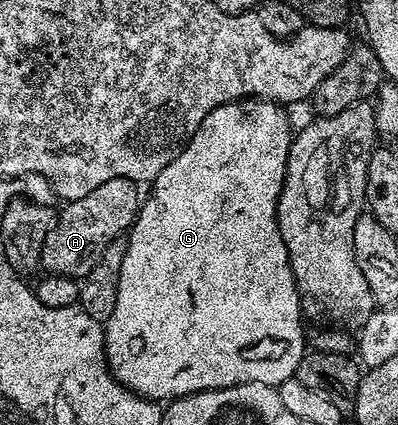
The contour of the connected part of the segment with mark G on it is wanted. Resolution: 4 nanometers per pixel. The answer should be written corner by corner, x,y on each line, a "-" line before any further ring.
243,100
224,104
208,116
196,128
196,132
188,140
188,144
154,177
149,187
150,199
141,203
138,216
128,231
124,264
120,264
120,284
116,296
116,308
112,308
112,316
106,319
106,363
110,365
110,373
121,386
127,386
133,394
159,404
169,404
176,398
189,394
199,394
205,390
223,390
240,384
264,384
277,388
284,380
294,377
302,355
308,350
308,334
302,331
303,299
298,293
298,285
290,267
288,248
280,236
278,227
278,197
284,184
288,152
292,141
290,118
277,102
265,100

